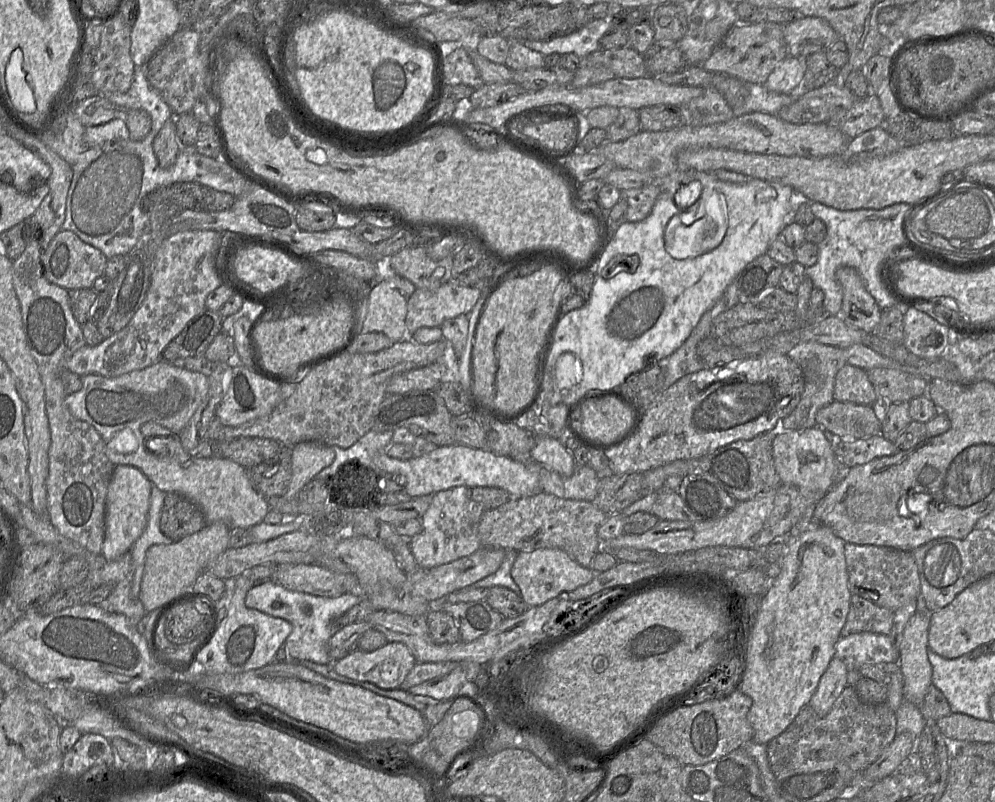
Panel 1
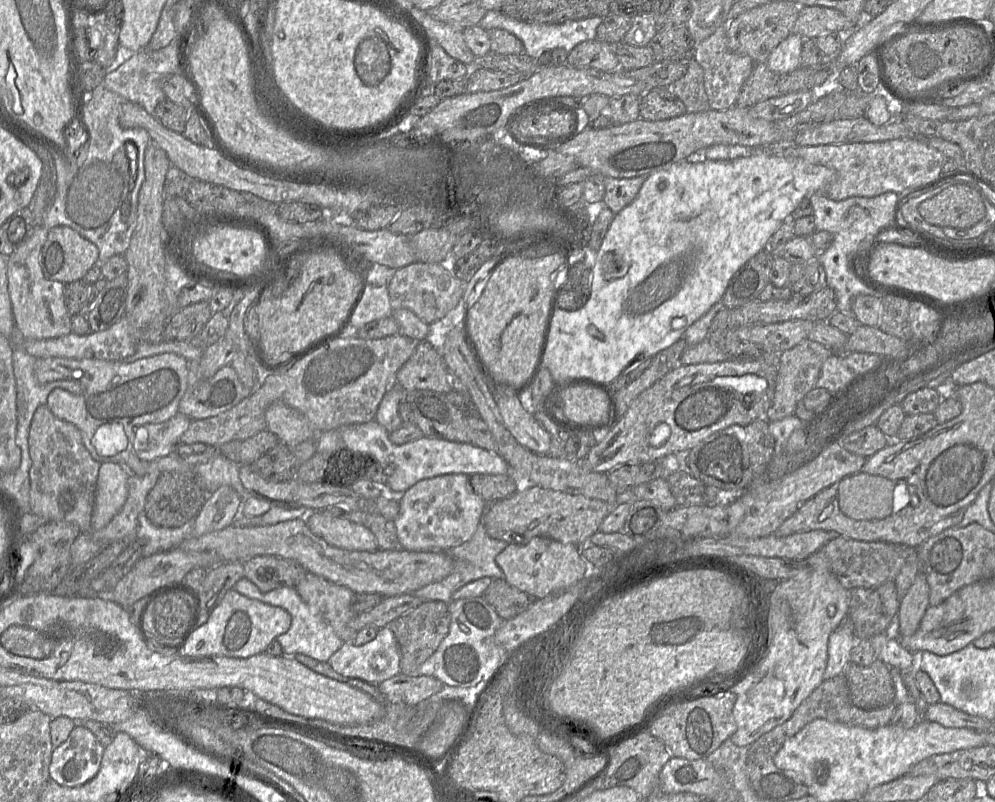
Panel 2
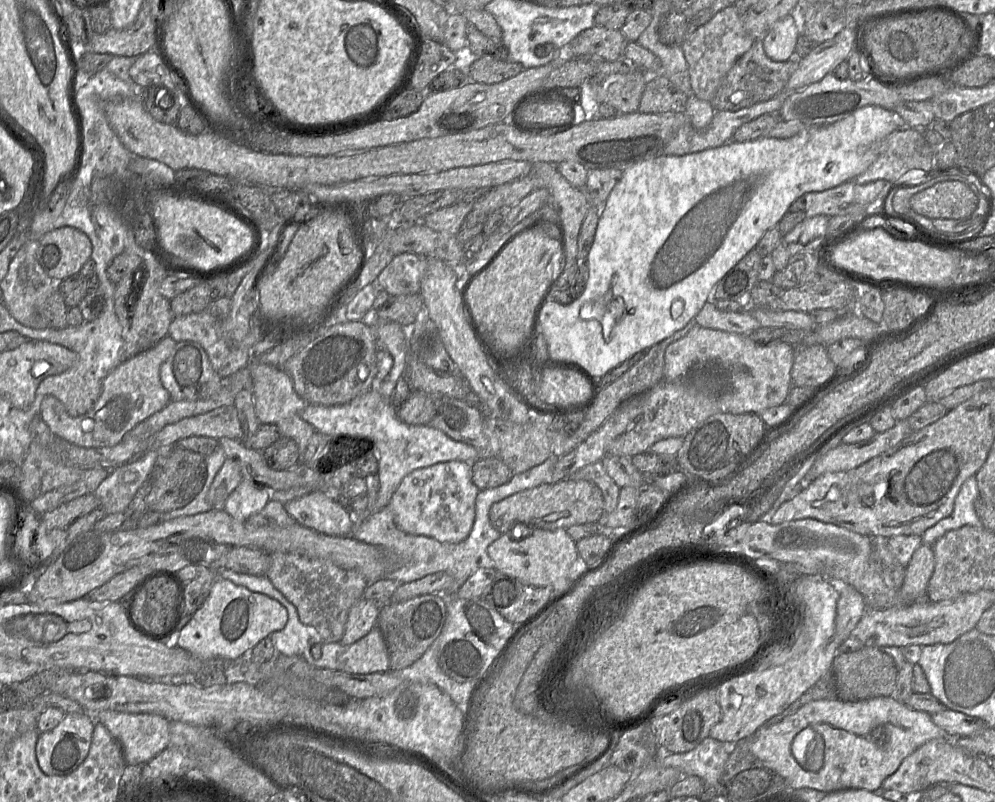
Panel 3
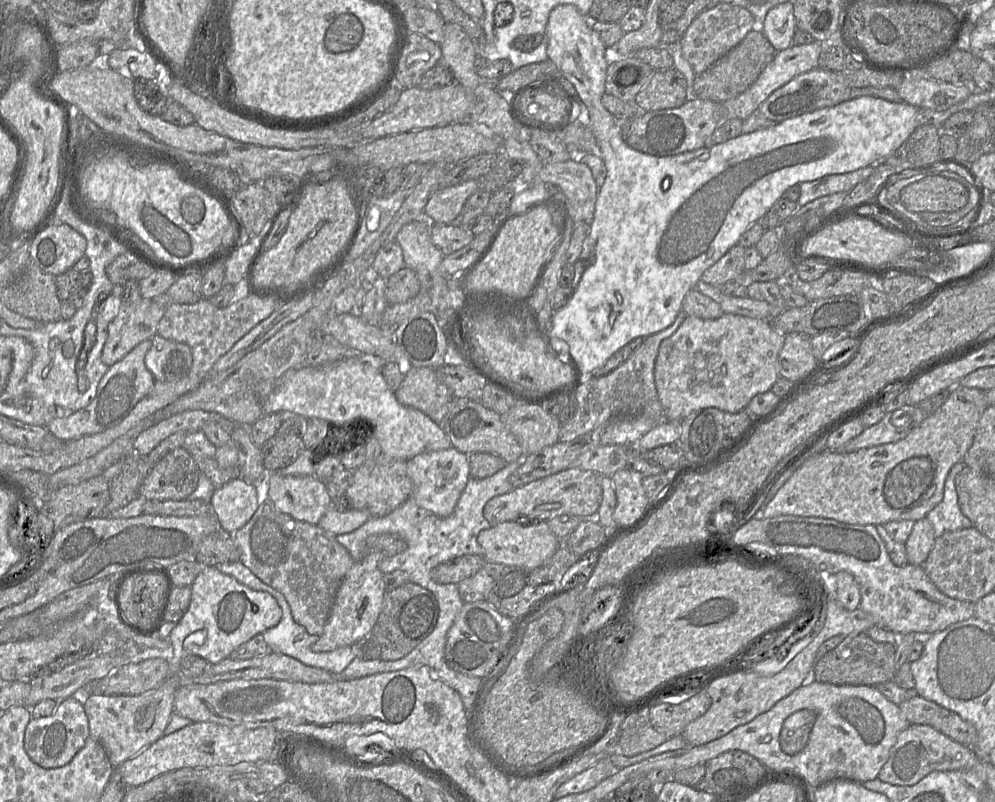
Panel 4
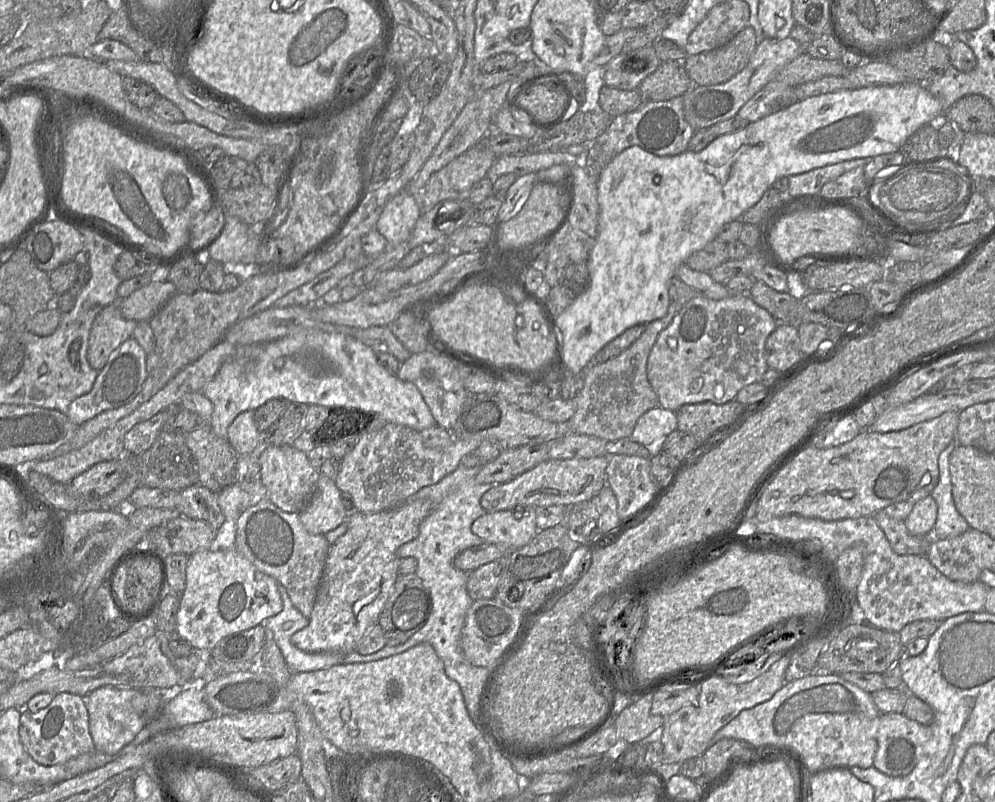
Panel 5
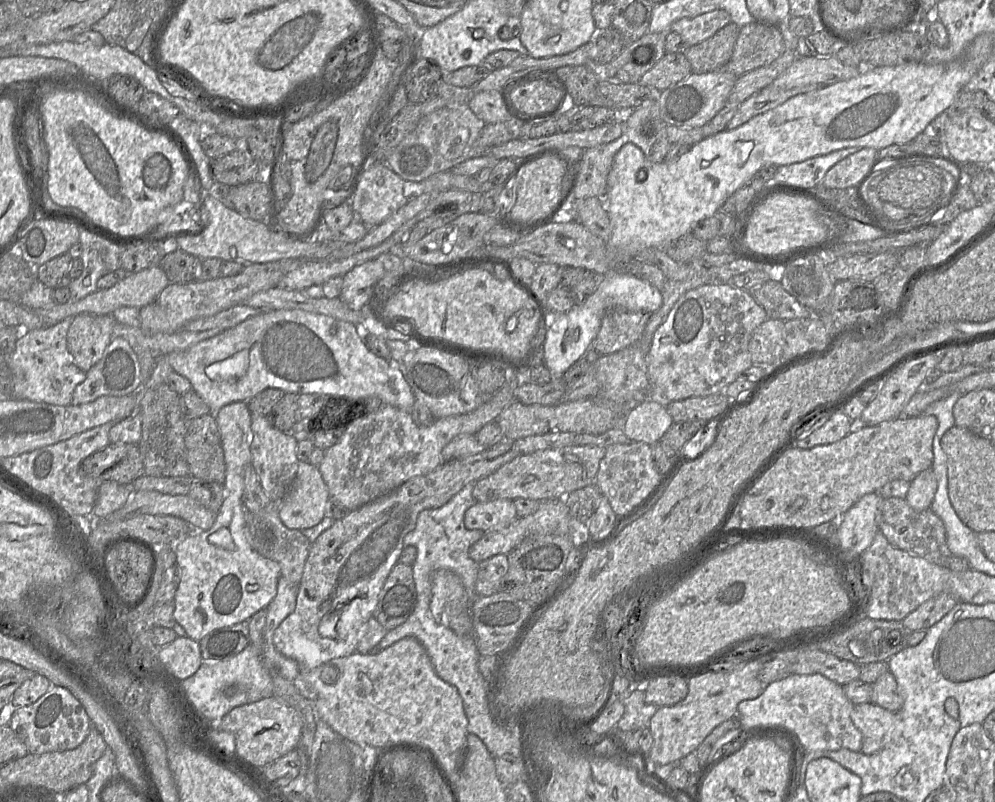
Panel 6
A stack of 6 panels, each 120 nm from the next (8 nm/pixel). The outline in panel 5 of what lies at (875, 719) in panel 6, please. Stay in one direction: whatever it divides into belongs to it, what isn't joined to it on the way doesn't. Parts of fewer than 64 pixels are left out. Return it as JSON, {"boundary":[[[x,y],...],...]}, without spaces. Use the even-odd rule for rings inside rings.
{"boundary":[[[881,713],[877,728],[873,767],[892,777],[907,776],[920,760],[923,746],[930,737],[929,726],[911,720],[901,713]]]}

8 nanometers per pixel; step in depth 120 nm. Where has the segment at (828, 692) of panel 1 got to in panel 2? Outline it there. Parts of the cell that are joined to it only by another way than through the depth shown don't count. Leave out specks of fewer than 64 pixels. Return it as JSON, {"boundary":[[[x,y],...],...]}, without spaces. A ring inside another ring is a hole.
{"boundary":[[[845,619],[830,635],[828,641],[828,660],[823,674],[823,680],[843,674],[851,661],[851,649],[856,643],[852,624]]]}

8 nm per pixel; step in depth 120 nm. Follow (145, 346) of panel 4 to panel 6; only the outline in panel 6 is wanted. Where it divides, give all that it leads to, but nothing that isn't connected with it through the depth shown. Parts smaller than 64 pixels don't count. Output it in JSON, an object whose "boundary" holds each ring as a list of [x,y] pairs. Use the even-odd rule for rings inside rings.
{"boundary":[[[113,337],[101,359],[86,372],[85,380],[76,386],[71,404],[89,403],[101,396],[130,395],[141,382],[142,374],[137,353],[124,338]]]}

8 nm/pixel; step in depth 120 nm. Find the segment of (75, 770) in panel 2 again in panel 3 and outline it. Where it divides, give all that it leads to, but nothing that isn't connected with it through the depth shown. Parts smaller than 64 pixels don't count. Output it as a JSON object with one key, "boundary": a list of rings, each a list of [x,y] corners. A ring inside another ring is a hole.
{"boundary":[[[66,714],[52,730],[39,733],[36,743],[36,757],[46,775],[65,776],[75,771],[88,755],[94,722],[88,715]]]}

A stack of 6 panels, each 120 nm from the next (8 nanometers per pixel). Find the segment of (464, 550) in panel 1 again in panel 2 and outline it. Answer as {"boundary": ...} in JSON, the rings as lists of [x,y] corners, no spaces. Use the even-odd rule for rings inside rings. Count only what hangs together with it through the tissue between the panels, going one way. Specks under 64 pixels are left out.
{"boundary":[[[462,473],[420,480],[398,502],[397,536],[402,549],[414,552],[444,552],[471,540],[485,508],[483,498],[472,490],[470,476]]]}

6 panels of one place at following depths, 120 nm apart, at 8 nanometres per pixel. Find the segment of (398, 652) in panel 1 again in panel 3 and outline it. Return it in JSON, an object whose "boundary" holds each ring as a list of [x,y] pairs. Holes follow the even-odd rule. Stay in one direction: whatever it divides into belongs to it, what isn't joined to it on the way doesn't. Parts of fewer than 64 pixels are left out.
{"boundary":[[[375,626],[366,636],[349,645],[338,657],[339,670],[370,674],[390,670],[390,660],[381,630]]]}

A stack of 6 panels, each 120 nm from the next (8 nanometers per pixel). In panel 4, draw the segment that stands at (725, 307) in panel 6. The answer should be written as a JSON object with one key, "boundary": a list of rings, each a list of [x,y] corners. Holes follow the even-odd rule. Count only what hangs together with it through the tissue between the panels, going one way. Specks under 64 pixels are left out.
{"boundary":[[[724,313],[721,317],[716,319],[702,319],[696,316],[688,315],[678,329],[670,337],[661,342],[655,361],[655,386],[665,415],[668,417],[669,421],[680,422],[691,413],[705,408],[718,408],[729,413],[737,413],[746,409],[750,400],[755,395],[770,391],[773,384],[778,379],[778,355],[783,347],[784,341],[785,335],[776,331],[772,327],[770,320],[750,318],[728,313]]]}

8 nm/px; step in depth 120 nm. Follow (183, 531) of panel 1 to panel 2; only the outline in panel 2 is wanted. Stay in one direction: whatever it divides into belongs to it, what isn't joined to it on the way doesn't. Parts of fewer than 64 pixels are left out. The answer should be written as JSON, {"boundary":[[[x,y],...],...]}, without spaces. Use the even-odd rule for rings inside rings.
{"boundary":[[[184,461],[181,466],[162,472],[146,497],[144,512],[148,519],[158,527],[177,528],[183,526],[198,515],[208,497],[203,481],[195,471],[196,466],[190,466]]]}

